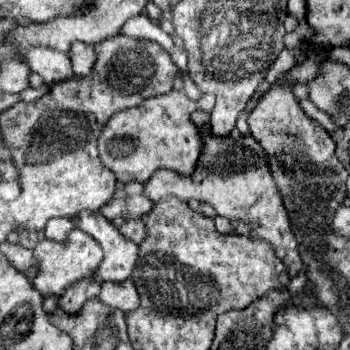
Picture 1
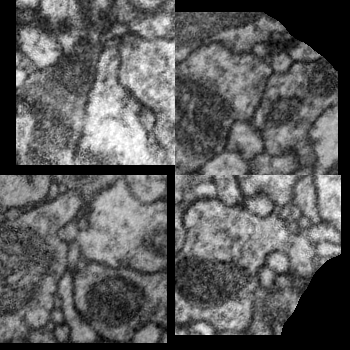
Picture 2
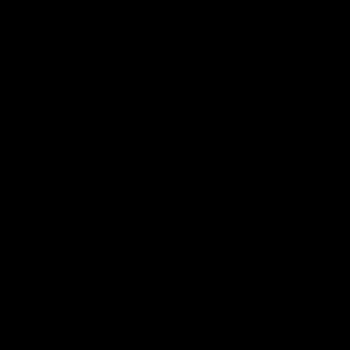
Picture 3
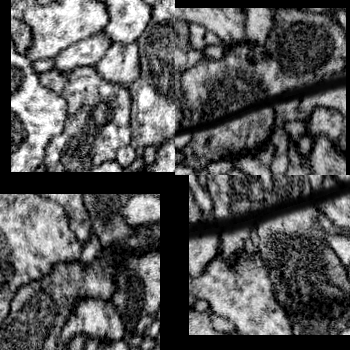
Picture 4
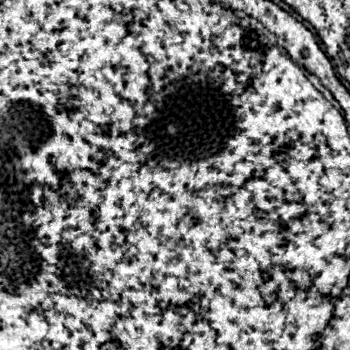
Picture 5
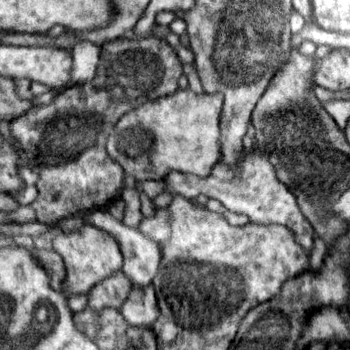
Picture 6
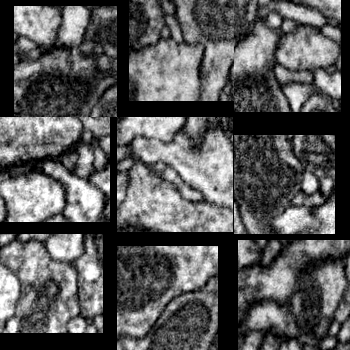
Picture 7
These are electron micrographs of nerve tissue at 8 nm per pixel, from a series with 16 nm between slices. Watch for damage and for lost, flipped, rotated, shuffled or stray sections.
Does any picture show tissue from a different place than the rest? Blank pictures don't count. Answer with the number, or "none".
5

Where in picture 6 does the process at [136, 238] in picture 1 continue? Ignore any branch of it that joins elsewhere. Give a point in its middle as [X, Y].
[157, 229]

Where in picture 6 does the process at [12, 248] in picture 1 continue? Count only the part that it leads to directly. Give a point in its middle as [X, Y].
[53, 262]

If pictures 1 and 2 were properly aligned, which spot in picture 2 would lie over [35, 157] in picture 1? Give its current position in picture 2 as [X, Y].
[239, 276]

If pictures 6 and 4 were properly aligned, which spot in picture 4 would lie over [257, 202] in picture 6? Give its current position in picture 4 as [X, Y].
[248, 313]

